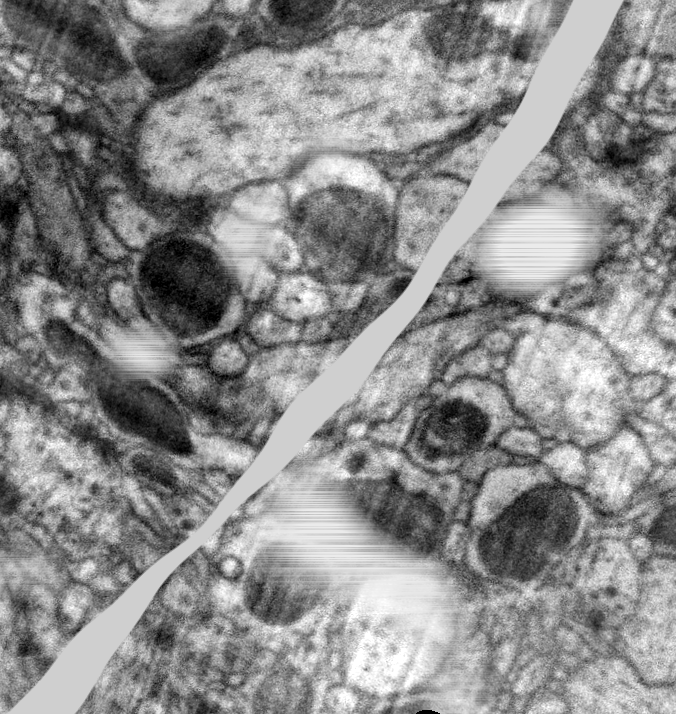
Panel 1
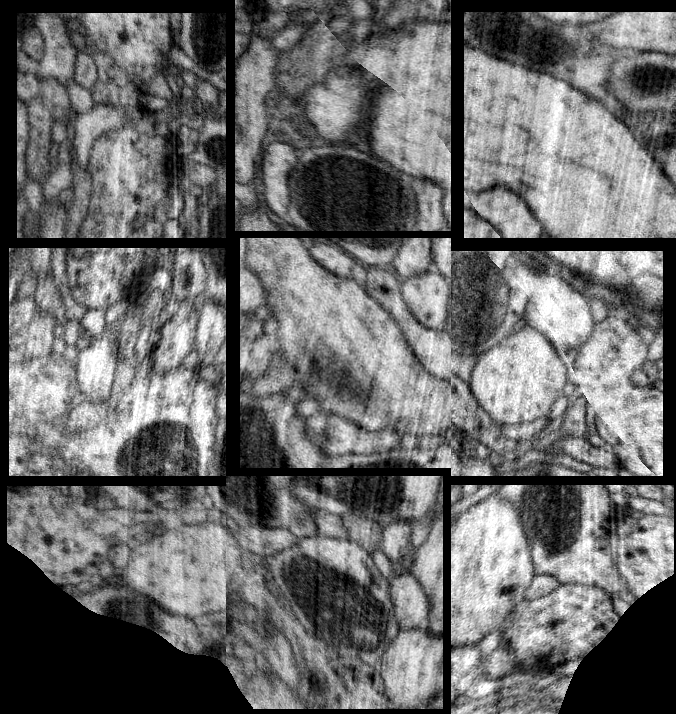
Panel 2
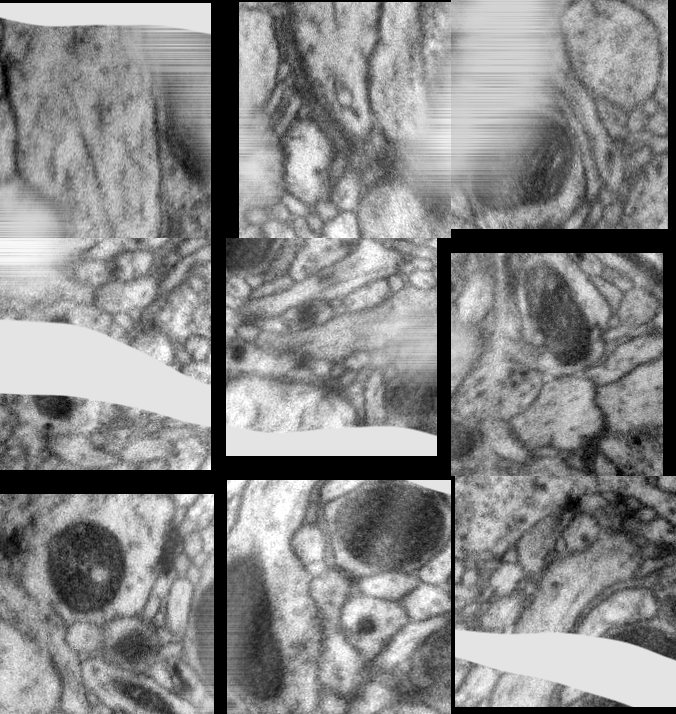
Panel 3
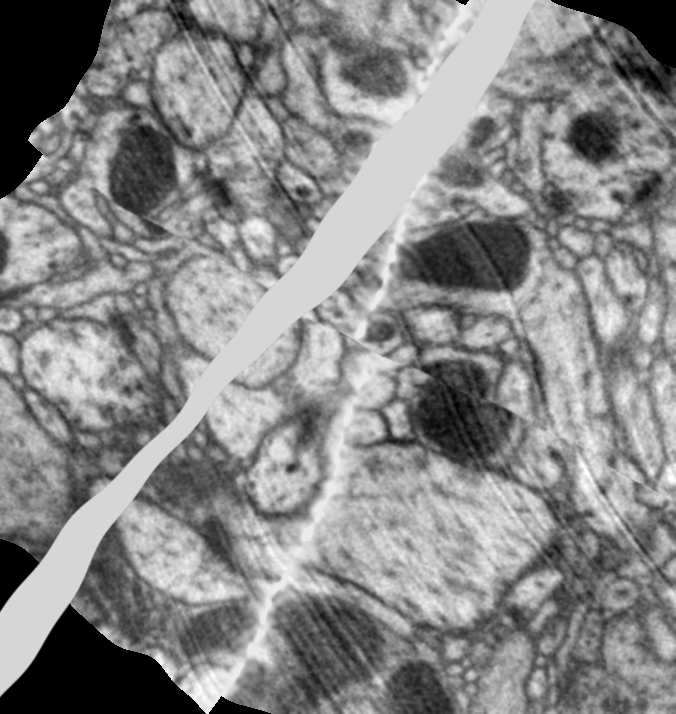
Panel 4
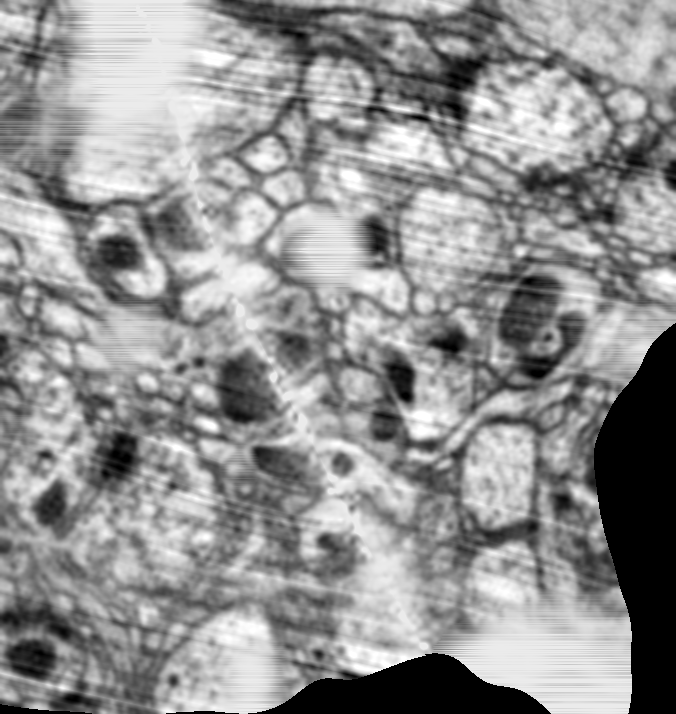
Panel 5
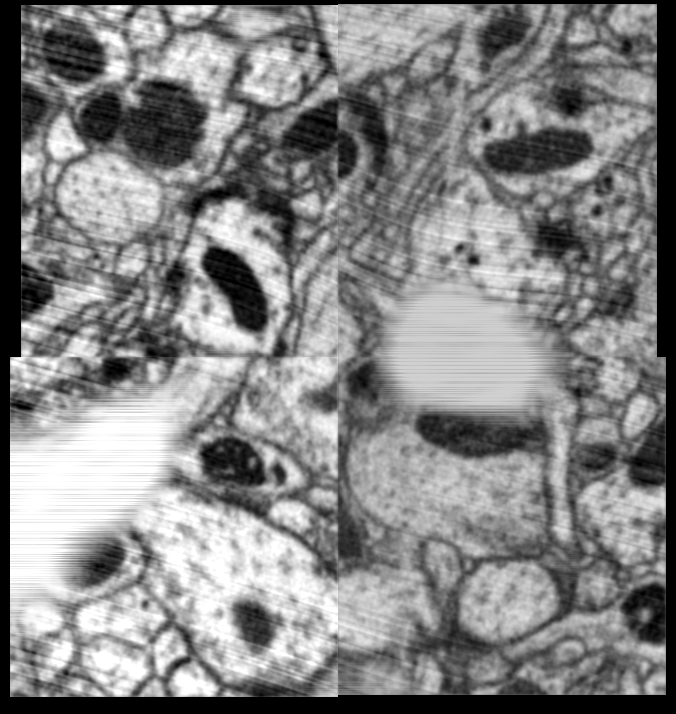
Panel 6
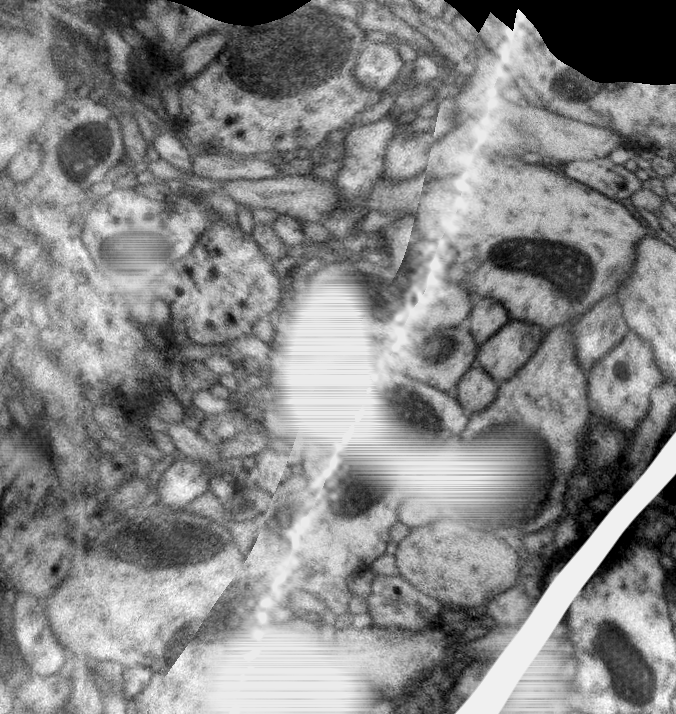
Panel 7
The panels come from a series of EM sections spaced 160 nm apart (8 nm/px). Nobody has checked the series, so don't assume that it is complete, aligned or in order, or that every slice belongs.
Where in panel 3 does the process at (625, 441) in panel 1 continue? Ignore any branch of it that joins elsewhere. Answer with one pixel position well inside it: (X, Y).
(563, 417)

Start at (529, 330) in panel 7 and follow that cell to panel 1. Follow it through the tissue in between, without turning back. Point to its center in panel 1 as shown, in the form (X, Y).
(262, 201)

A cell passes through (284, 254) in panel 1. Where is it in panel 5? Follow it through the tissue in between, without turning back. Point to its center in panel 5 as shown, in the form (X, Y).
(287, 185)

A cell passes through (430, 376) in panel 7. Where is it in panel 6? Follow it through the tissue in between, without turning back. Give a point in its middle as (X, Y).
(120, 668)

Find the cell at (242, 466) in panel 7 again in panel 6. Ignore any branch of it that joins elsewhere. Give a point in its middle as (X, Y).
(600, 371)

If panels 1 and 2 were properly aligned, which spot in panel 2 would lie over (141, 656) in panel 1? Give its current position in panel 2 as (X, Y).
(28, 408)

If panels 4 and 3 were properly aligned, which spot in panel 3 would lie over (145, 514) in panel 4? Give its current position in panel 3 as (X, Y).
(370, 67)

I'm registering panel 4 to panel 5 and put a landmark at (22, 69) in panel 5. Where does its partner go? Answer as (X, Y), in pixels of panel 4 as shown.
(596, 643)

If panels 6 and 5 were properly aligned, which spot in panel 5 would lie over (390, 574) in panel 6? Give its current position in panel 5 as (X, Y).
(467, 612)

